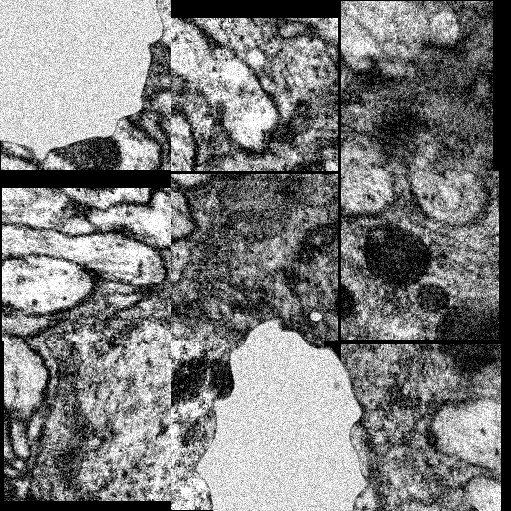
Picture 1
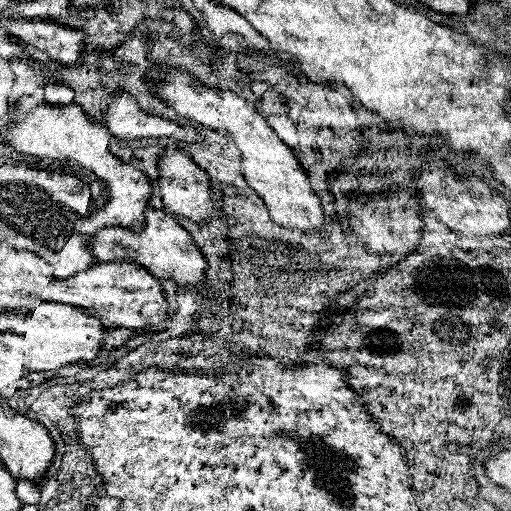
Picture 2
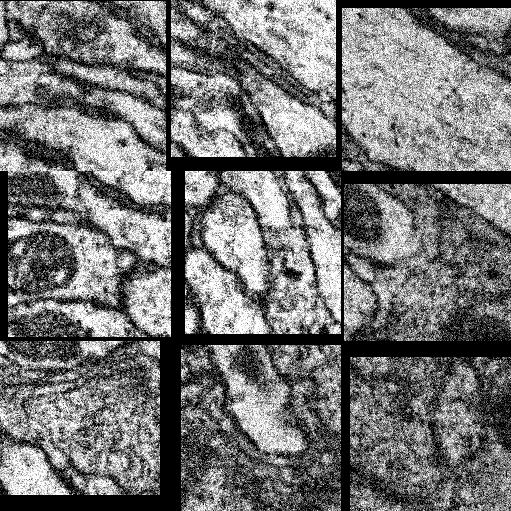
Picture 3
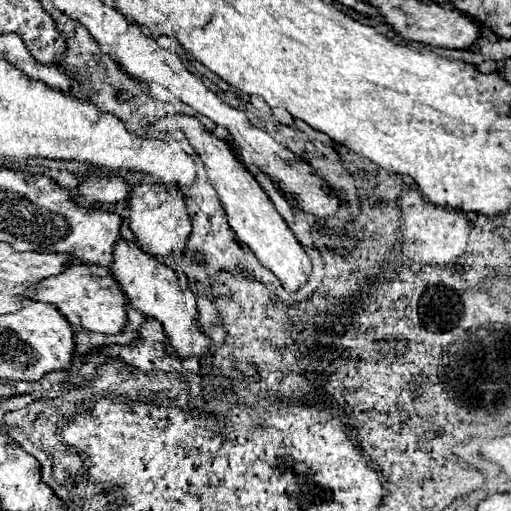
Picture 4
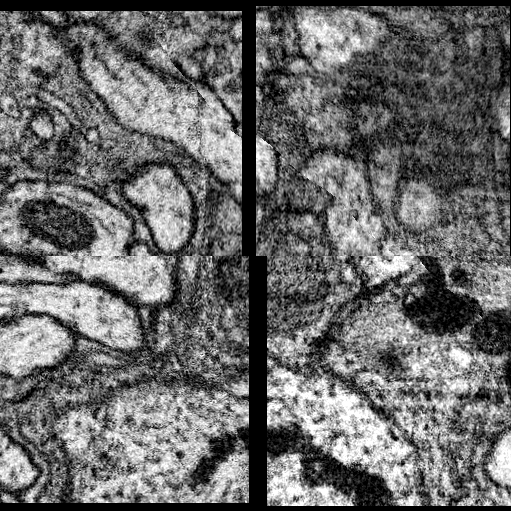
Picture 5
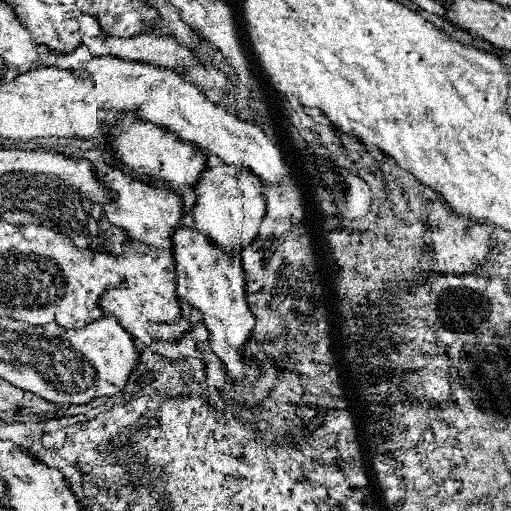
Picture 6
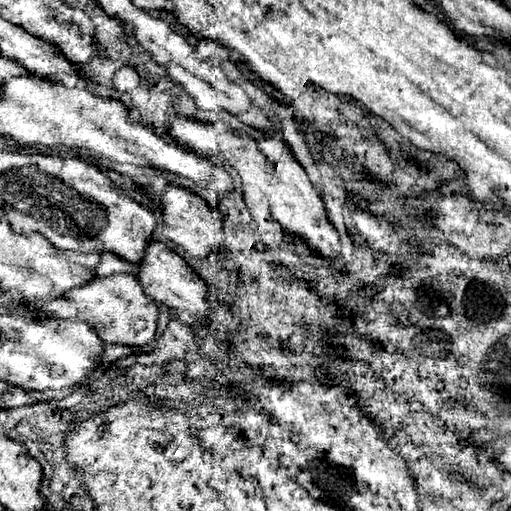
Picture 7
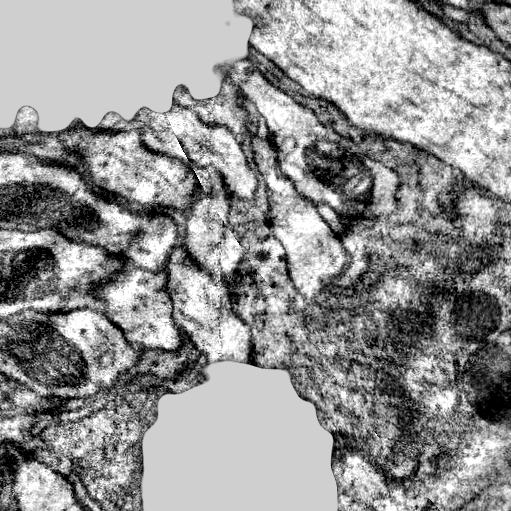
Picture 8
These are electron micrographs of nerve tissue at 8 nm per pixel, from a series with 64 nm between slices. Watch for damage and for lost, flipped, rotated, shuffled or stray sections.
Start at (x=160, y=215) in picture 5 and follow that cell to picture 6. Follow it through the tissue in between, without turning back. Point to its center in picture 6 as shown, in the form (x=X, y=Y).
(x=229, y=205)

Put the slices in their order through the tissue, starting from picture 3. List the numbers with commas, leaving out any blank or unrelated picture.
3, 8, 6, 4, 7, 2, 1, 5

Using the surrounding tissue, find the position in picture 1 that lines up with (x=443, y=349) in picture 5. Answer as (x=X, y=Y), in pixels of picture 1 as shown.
(x=386, y=301)

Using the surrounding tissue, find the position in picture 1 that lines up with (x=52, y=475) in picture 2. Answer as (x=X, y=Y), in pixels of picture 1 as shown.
(x=48, y=427)

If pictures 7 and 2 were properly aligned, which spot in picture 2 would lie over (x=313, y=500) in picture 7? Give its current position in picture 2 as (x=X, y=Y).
(x=314, y=481)

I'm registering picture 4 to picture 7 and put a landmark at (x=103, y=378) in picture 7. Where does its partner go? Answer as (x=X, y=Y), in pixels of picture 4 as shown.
(x=75, y=362)

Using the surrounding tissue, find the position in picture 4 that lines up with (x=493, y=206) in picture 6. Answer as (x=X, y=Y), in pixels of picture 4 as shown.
(x=468, y=192)

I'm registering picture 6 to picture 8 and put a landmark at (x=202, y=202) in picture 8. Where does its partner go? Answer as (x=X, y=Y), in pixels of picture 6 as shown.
(x=221, y=183)

